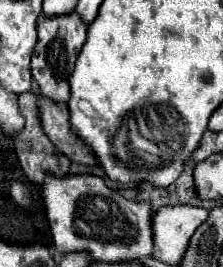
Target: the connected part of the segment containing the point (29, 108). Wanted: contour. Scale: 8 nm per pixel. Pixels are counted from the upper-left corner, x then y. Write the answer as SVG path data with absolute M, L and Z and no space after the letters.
M33 92L21 94L19 108L25 116L25 128L17 136L17 158L25 176L37 186L43 184L47 174L67 176L71 162L53 148L51 140L41 130L41 122L37 118L37 96Z

